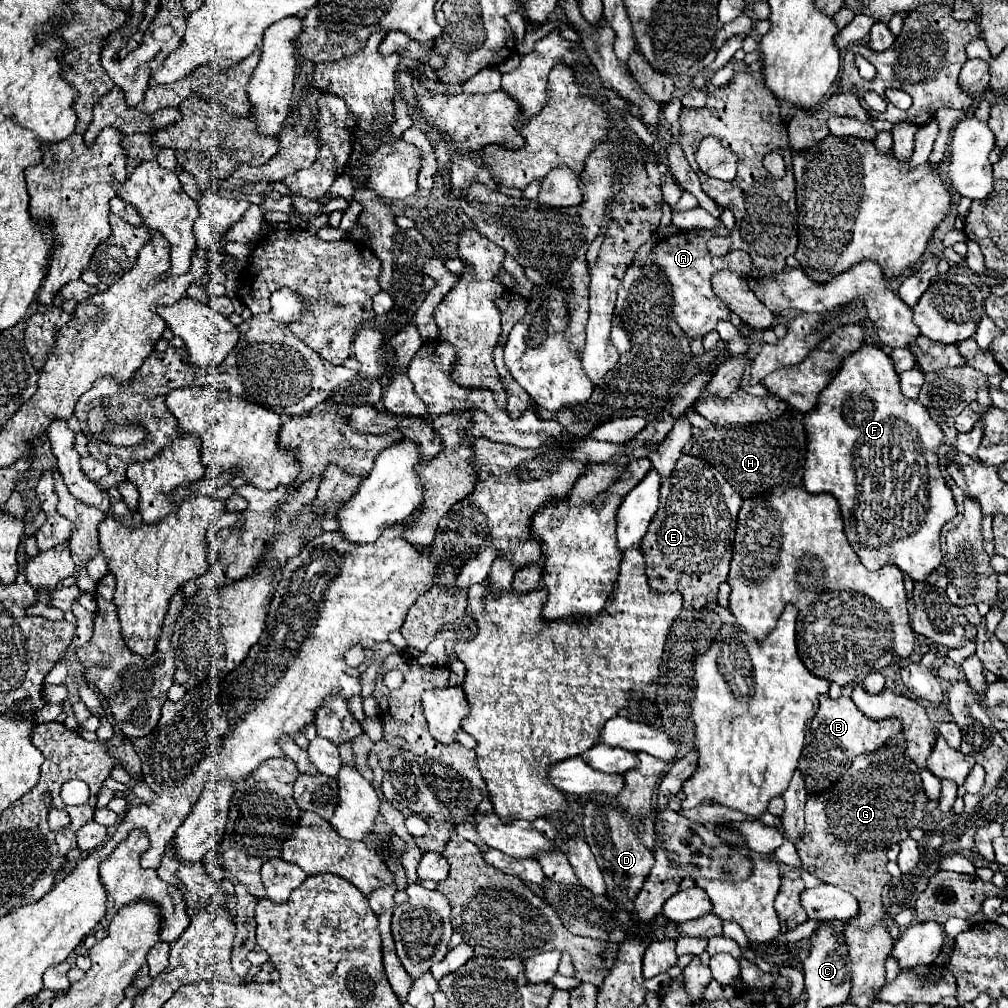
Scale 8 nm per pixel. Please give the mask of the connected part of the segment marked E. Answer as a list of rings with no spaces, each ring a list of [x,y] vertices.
[[[681,455],[669,479],[661,483],[659,509],[639,549],[645,557],[649,587],[659,593],[681,593],[693,607],[717,603],[717,587],[727,579],[741,495],[703,459]]]

